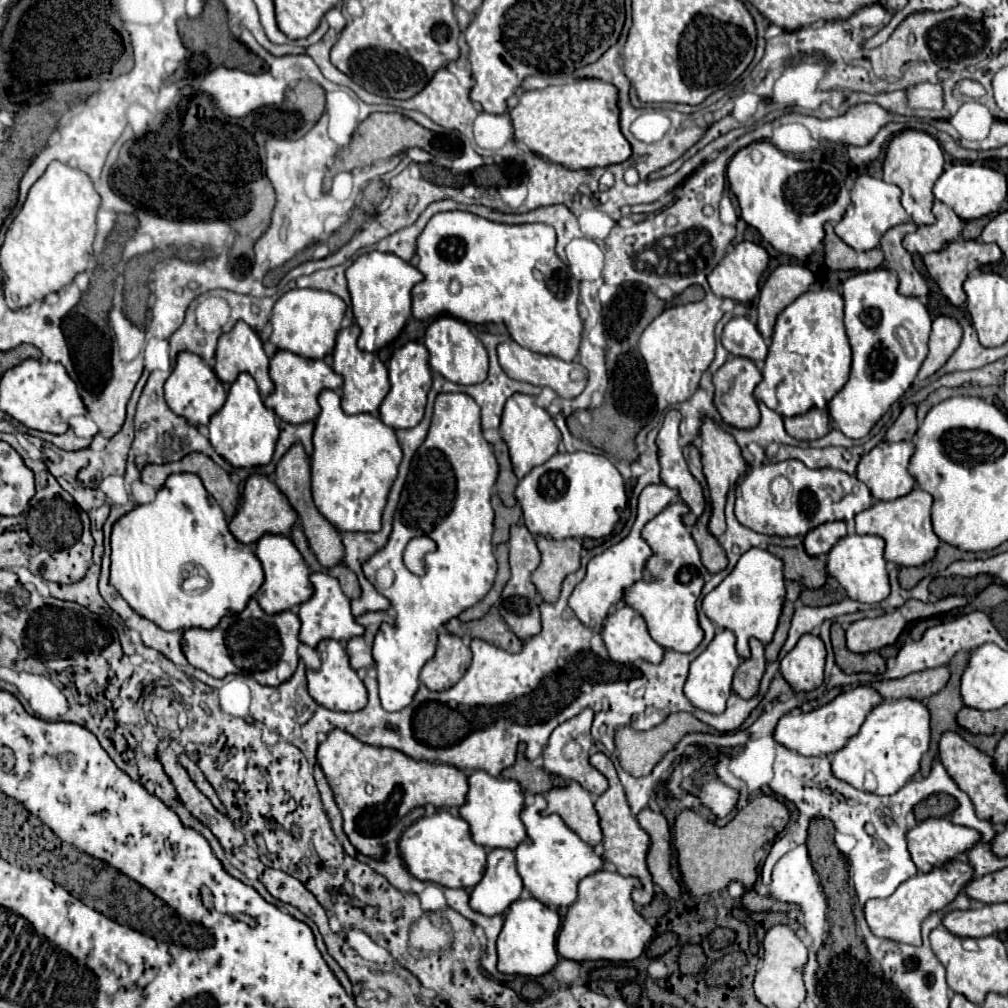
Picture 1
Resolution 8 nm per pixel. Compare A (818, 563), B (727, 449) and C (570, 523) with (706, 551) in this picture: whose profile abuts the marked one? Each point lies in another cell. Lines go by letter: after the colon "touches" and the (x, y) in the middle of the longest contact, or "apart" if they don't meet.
A: apart
B: touches (708, 528)
C: apart

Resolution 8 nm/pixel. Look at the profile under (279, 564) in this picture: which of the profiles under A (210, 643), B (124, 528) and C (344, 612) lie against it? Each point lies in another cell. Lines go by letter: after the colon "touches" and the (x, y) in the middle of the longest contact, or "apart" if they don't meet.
A: touches (271, 613)
B: touches (262, 571)
C: touches (312, 592)

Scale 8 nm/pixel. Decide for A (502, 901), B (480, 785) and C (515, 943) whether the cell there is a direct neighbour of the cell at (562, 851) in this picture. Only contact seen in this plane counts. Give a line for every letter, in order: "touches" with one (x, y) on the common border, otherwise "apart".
A: touches (518, 871)
B: touches (524, 827)
C: touches (542, 902)

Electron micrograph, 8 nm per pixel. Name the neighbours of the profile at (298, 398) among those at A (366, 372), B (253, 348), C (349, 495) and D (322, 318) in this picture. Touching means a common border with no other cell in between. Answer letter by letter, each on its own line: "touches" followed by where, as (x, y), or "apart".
A: touches (337, 373)
B: touches (270, 377)
C: touches (318, 400)
D: touches (301, 355)

